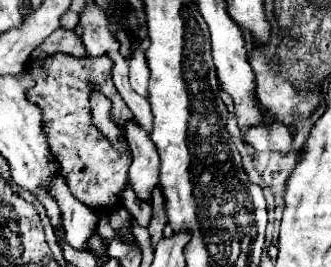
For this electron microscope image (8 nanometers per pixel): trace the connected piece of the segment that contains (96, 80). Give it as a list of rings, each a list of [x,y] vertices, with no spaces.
[[[65,54],[47,56],[43,58],[43,66],[33,66],[35,86],[29,90],[29,100],[43,110],[43,130],[51,152],[61,164],[61,174],[69,190],[81,204],[97,212],[111,212],[121,204],[121,188],[127,184],[127,168],[131,162],[131,150],[117,152],[91,120],[89,94],[93,88],[111,100],[113,120],[117,120],[119,128],[125,128],[125,122],[133,120],[133,112],[129,112],[111,80],[111,68],[113,62],[107,56],[81,56],[81,60]]]

